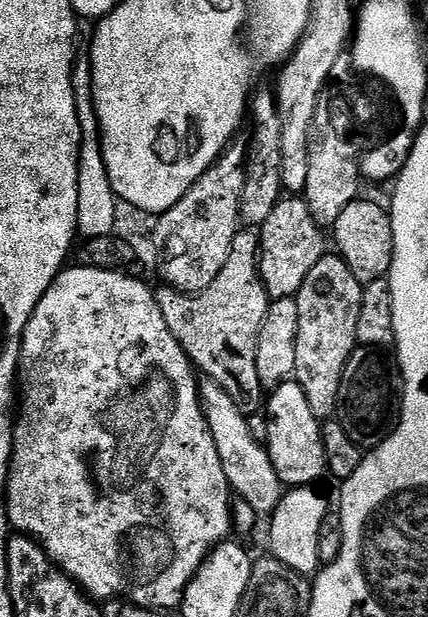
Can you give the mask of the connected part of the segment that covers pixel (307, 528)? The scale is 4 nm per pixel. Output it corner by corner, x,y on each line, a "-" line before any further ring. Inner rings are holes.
293,486
278,502
278,506
268,517
269,548
272,559
286,564
293,572
306,578
312,577
322,567
320,558
320,530
323,520
331,511
325,496
313,486

